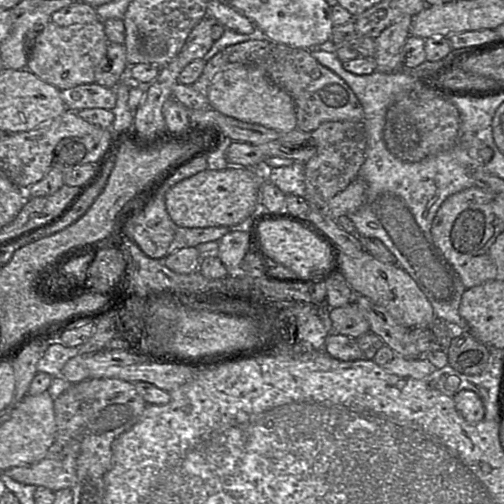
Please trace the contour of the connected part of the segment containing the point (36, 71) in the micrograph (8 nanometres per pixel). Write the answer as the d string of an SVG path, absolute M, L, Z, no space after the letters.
M51 20L32 37L26 69L60 91L95 82L95 70L107 52L109 40L103 21L64 27Z

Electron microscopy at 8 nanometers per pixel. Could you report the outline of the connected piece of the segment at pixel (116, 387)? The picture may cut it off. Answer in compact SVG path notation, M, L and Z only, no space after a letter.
M87 379L71 384L54 399L55 439L44 458L25 466L8 468L4 474L19 483L43 486L54 492L71 488L77 480L77 459L84 449L90 450L94 463L99 461L103 473L107 473L112 463L113 442L139 421L147 405L135 385L124 380Z

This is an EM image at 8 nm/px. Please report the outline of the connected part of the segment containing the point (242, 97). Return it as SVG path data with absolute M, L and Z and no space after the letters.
M239 63L230 65L213 80L207 98L215 110L238 120L283 132L290 132L297 128L292 97L273 84L260 68Z

